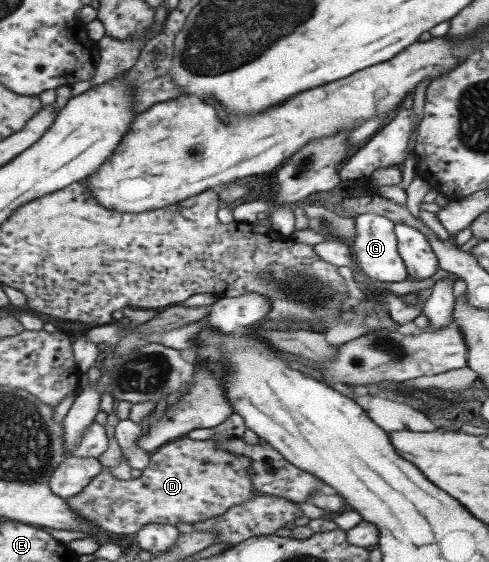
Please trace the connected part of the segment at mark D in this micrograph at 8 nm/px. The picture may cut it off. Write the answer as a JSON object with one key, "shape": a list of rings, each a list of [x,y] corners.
{"shape":[[[182,436],[150,453],[149,463],[141,470],[139,477],[131,480],[115,480],[111,470],[103,467],[102,472],[80,494],[67,498],[67,503],[79,516],[114,534],[132,534],[138,532],[145,524],[175,526],[183,522],[192,525],[212,516],[220,516],[231,506],[242,504],[257,494],[247,473],[249,466],[248,457],[236,456],[222,448],[216,448],[214,441],[210,439],[192,440]]]}

